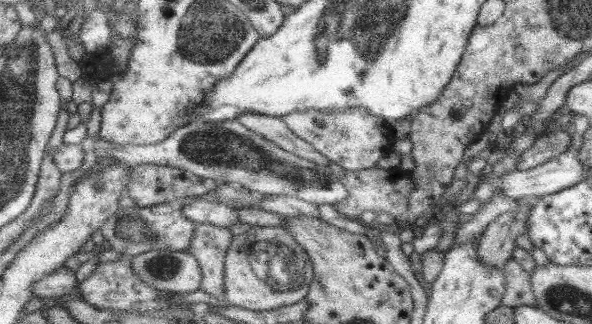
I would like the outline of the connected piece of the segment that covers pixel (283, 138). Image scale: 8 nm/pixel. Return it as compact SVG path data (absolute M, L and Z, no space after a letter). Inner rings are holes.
M247 113L238 118L238 122L261 134L264 138L275 142L292 154L307 158L316 164L323 164L324 166L329 166L330 164L330 159L327 156L318 152L312 144L300 138L293 130L290 130L290 127L282 120L282 117Z

